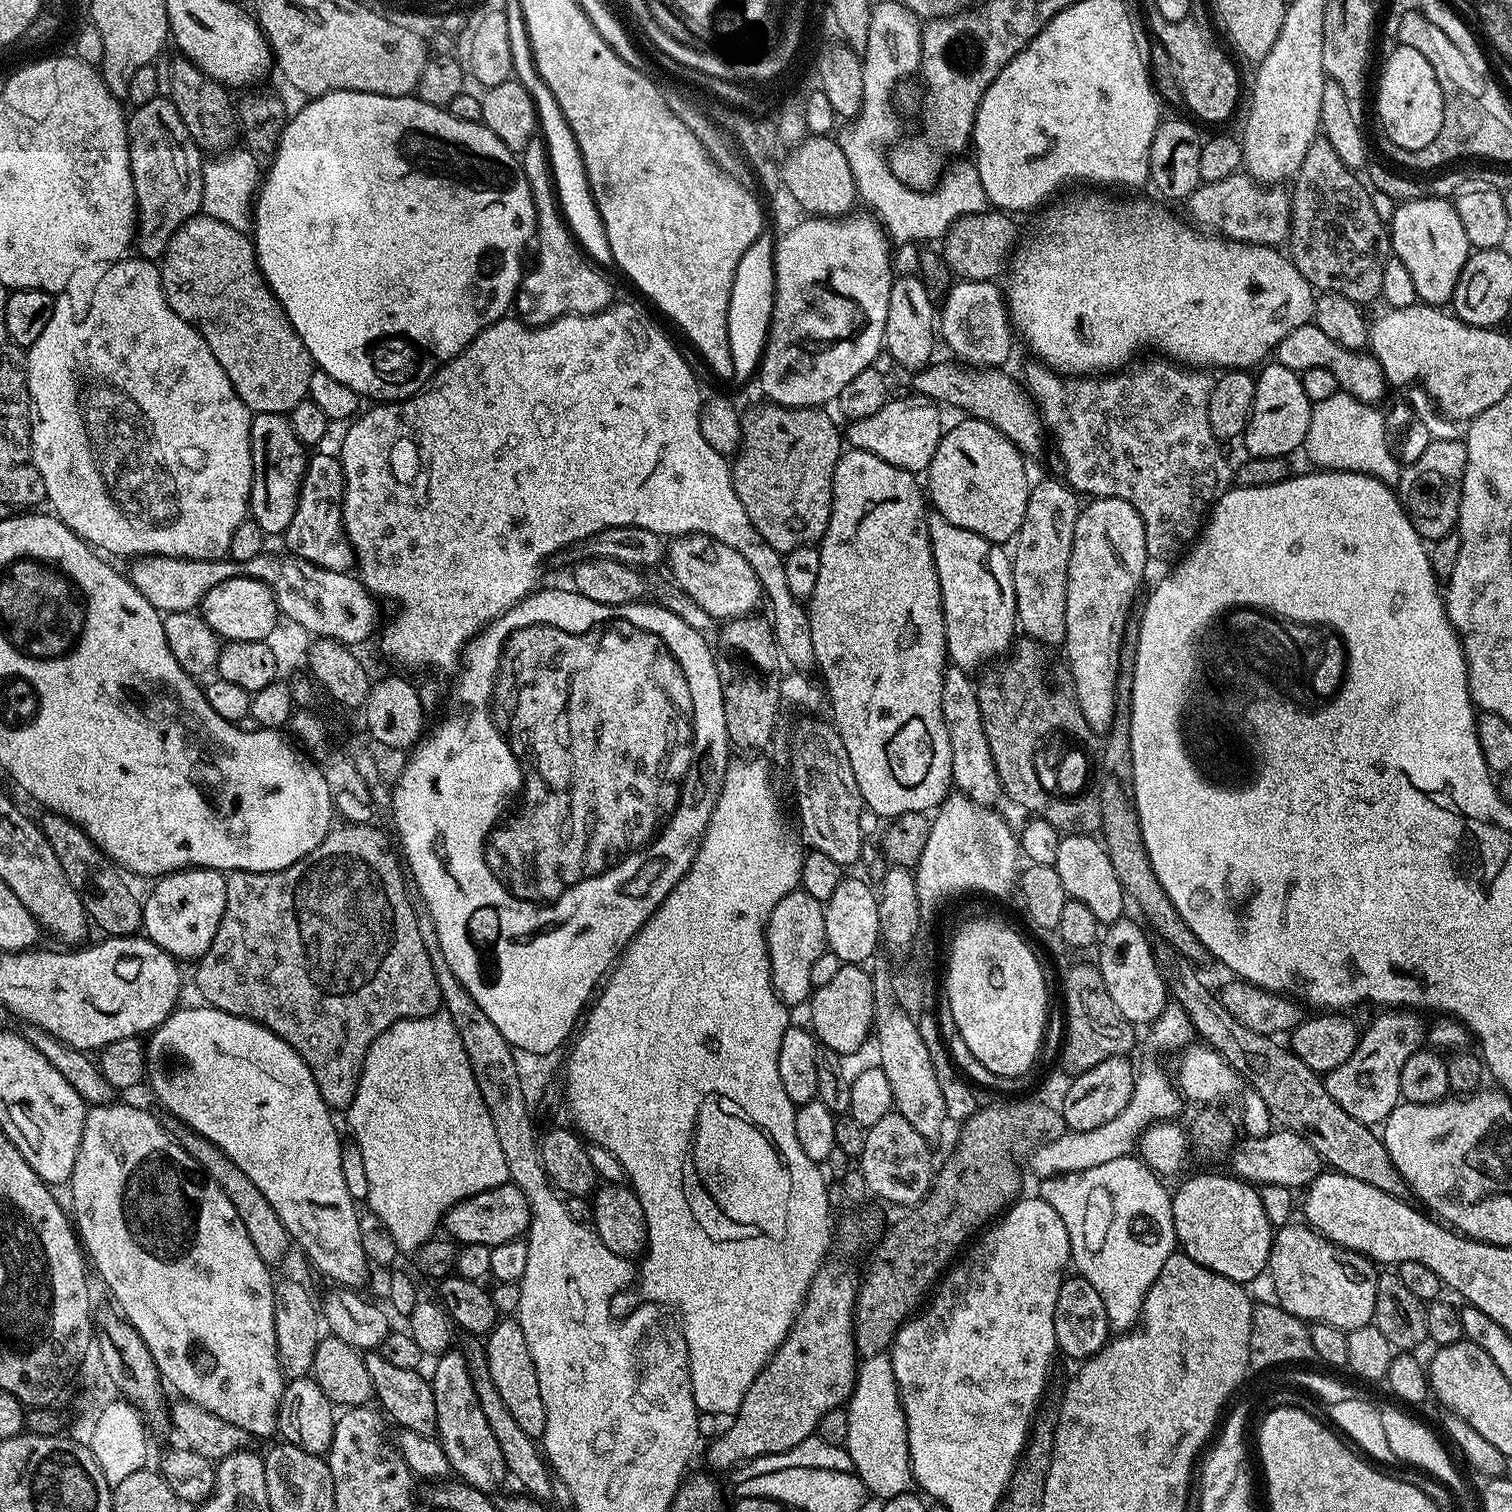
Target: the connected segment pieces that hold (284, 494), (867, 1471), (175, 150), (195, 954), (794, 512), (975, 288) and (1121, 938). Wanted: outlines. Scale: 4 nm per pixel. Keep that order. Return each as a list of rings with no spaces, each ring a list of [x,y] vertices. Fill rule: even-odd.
[[[258,412],[252,418],[252,499],[251,519],[262,526],[265,537],[279,537],[287,532],[300,501],[300,487],[308,469],[309,453],[297,438],[287,415]]]
[[[881,1354],[866,1356],[859,1361],[856,1373],[856,1384],[852,1394],[846,1401],[848,1414],[847,1449],[853,1459],[854,1472],[860,1476],[869,1493],[873,1497],[880,1496],[881,1501],[894,1498],[903,1492],[911,1492],[914,1488],[912,1459],[908,1449],[908,1423],[904,1421],[904,1409],[900,1402],[900,1387],[896,1385],[891,1355]]]
[[[164,94],[150,98],[150,102],[135,105],[131,109],[128,121],[128,149],[130,150],[130,170],[136,191],[138,209],[138,249],[145,260],[159,261],[164,251],[169,251],[170,241],[176,231],[201,211],[202,186],[204,185],[204,164],[202,151],[193,142],[174,102]]]
[[[191,868],[178,870],[172,875],[164,875],[151,885],[146,899],[143,901],[142,932],[147,939],[153,940],[162,951],[177,961],[199,961],[214,942],[214,934],[218,934],[218,926],[226,910],[226,876],[214,868]]]
[[[763,402],[757,408],[752,408],[748,413],[739,417],[740,421],[740,443],[738,451],[735,453],[734,459],[730,464],[732,474],[732,485],[738,494],[738,502],[742,502],[742,506],[746,510],[746,514],[750,518],[750,522],[758,530],[758,534],[762,534],[762,538],[766,541],[775,552],[787,554],[793,552],[795,548],[799,548],[801,544],[812,544],[824,539],[824,531],[828,528],[828,519],[832,513],[832,479],[834,478],[834,470],[838,466],[842,455],[842,447],[840,448],[840,440],[842,444],[842,432],[836,429],[836,424],[827,416],[823,407],[814,408],[792,408],[782,404],[773,402]]]
[[[965,279],[963,282],[956,282],[960,284],[956,284],[953,286],[952,289],[948,292],[948,297],[944,300],[944,313],[939,313],[938,316],[938,324],[940,327],[940,324],[942,327],[944,327],[944,340],[946,343],[949,344],[950,347],[953,348],[954,351],[957,352],[958,355],[961,356],[959,359],[961,361],[967,362],[969,365],[972,366],[1004,366],[1008,360],[1008,355],[1012,352],[1012,336],[1014,340],[1014,330],[1012,326],[1010,325],[1010,321],[1008,319],[1008,312],[1005,306],[1005,303],[1002,301],[1002,294],[996,290],[995,283],[989,282],[987,280],[981,280],[981,279]]]
[[[1128,919],[1114,920],[1101,931],[1094,963],[1100,969],[1102,982],[1114,1006],[1118,1006],[1118,1010],[1126,1018],[1147,1021],[1165,1013],[1164,1002],[1166,996],[1168,1000],[1170,990],[1168,986],[1164,986],[1164,976],[1156,965],[1156,956],[1148,941],[1149,933],[1140,924],[1141,929]]]

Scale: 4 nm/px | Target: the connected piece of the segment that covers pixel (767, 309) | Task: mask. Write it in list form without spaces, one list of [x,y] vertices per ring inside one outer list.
[[[765,228],[742,254],[731,286],[730,306],[727,310],[727,334],[730,337],[730,356],[734,365],[731,377],[740,382],[757,373],[768,335],[775,300],[775,237]]]

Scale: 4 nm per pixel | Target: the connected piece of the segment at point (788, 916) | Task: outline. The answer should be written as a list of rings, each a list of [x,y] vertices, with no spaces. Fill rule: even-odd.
[[[802,890],[786,894],[768,919],[768,957],[772,971],[772,986],[776,989],[777,996],[785,1005],[800,1004],[809,999],[810,969],[814,961],[822,958],[828,947],[826,938],[826,918],[824,917],[824,904],[819,900],[810,898]]]

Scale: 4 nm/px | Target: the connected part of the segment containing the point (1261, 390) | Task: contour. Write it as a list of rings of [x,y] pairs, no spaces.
[[[1278,362],[1267,365],[1268,372],[1258,376],[1252,403],[1252,418],[1244,427],[1242,443],[1253,457],[1283,457],[1303,445],[1308,433],[1310,402],[1300,388],[1300,377],[1293,369]]]

